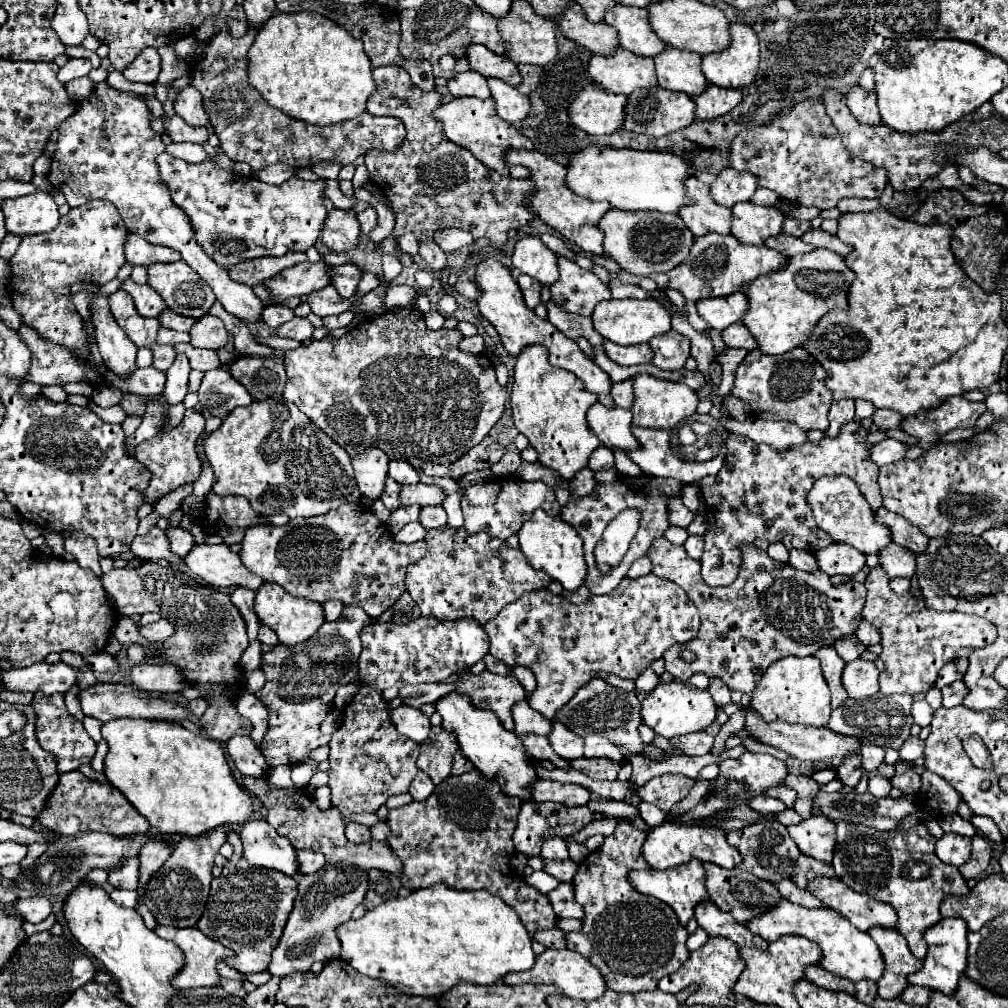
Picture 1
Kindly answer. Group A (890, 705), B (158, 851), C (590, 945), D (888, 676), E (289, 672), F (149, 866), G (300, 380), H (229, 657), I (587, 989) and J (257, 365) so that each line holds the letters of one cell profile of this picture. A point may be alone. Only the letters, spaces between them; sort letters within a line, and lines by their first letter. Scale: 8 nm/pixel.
A
B F
C
D
E
G
H
I
J

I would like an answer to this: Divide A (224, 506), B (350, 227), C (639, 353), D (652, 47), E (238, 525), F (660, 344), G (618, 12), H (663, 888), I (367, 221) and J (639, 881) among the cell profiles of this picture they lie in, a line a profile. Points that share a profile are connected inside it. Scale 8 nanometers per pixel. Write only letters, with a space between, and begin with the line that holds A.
A E
B
C
D G
F
H J
I

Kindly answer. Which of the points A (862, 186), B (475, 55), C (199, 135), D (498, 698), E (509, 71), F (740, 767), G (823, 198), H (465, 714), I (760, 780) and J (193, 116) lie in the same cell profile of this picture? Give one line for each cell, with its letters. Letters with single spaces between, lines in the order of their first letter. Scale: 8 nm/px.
A G
B E
C
D
F I
H
J

